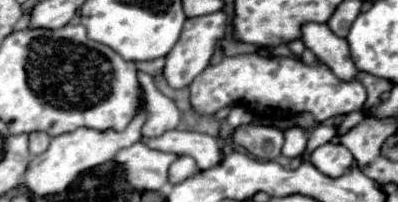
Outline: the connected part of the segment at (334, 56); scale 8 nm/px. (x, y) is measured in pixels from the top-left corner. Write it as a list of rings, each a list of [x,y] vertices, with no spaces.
[[[307,23],[301,29],[301,41],[311,49],[319,61],[329,65],[329,69],[343,81],[355,79],[357,69],[349,55],[349,45],[343,37],[331,33],[327,23]]]

